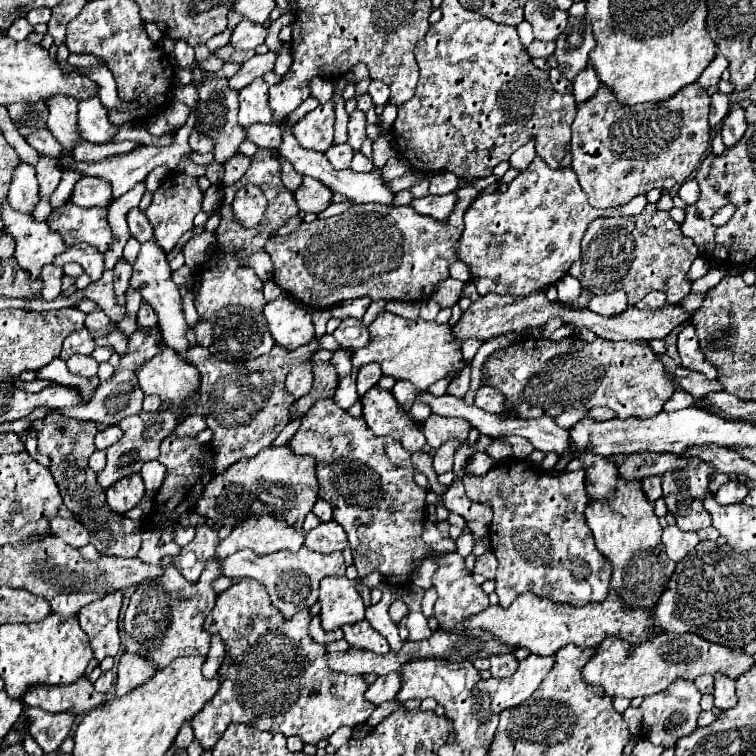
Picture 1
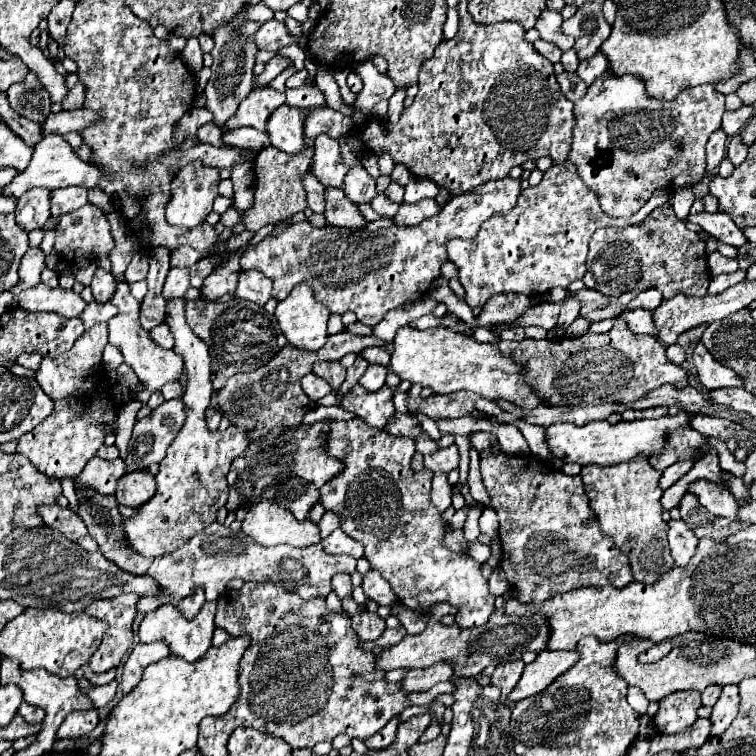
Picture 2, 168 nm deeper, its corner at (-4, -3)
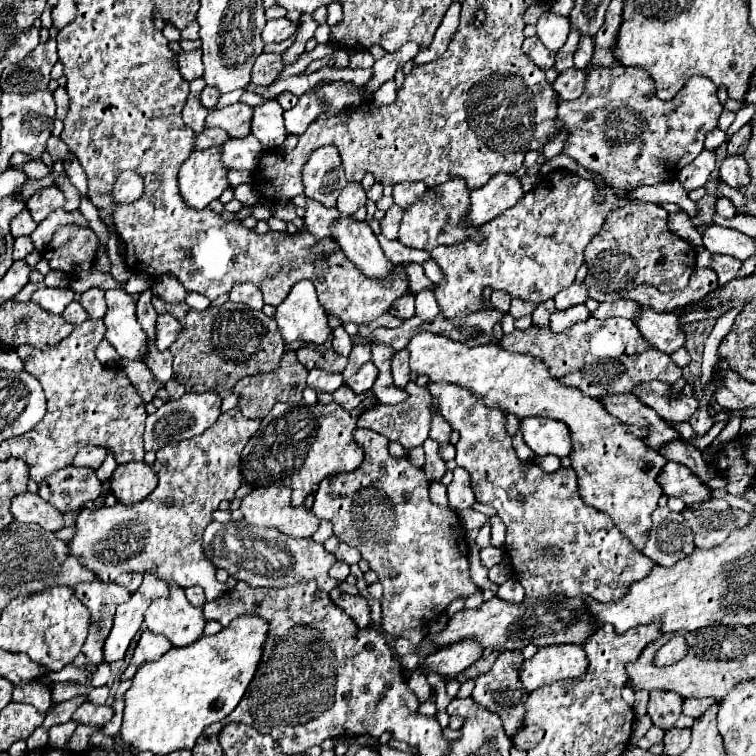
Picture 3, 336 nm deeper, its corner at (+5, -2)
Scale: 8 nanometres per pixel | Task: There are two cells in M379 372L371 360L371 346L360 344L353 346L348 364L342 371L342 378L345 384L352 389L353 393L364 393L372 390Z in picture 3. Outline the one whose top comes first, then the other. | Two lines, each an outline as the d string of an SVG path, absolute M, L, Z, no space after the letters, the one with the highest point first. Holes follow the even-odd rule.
M367 344L353 346L350 356L348 356L348 364L346 364L345 369L342 371L343 380L349 379L368 361L371 361L371 346Z
M371 360L364 363L349 379L345 379L345 384L352 389L353 393L364 393L372 390L378 375L377 367Z

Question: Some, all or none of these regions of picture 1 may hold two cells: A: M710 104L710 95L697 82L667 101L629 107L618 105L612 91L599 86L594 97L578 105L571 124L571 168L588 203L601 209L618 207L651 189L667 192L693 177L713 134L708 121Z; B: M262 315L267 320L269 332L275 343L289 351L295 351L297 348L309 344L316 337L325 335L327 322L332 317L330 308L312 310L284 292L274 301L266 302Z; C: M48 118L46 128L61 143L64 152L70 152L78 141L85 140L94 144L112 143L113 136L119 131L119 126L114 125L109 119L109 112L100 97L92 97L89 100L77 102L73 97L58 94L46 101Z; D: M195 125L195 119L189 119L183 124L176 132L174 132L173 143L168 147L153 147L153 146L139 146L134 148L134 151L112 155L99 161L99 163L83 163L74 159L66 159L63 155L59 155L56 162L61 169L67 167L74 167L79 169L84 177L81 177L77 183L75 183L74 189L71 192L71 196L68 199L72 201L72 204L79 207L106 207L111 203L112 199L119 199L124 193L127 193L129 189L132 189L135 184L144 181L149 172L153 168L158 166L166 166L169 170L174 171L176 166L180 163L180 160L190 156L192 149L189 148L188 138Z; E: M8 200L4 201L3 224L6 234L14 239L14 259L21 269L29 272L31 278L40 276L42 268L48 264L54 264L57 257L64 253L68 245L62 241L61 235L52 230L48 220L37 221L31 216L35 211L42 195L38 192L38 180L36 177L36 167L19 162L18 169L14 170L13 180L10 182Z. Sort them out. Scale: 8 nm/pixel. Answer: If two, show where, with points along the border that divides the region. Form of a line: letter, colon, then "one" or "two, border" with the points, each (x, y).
A: one
B: two, border (312, 310), (311, 322), (315, 337)
C: two, border (78, 102), (76, 113), (77, 131), (82, 139)
D: two, border (84, 176), (99, 176), (106, 180), (111, 187), (113, 198)
E: two, border (8, 200), (8, 204), (13, 209), (30, 215)

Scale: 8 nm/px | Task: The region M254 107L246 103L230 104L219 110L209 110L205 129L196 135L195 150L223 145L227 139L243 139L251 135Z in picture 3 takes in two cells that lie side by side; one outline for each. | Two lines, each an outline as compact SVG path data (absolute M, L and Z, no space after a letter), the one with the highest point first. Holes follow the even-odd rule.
M246 103L230 104L219 110L209 110L205 128L222 128L230 138L243 139L251 135L254 107Z
M205 128L196 135L195 150L206 150L211 147L223 145L230 135L222 128Z

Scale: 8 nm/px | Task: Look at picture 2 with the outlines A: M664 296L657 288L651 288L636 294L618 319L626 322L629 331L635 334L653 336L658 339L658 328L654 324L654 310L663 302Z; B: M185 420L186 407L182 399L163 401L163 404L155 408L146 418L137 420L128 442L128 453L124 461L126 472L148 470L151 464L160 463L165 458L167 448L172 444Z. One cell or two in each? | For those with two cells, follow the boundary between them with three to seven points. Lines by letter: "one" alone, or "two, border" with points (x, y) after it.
A: two, border (653, 311), (639, 307), (630, 308), (623, 312)
B: one

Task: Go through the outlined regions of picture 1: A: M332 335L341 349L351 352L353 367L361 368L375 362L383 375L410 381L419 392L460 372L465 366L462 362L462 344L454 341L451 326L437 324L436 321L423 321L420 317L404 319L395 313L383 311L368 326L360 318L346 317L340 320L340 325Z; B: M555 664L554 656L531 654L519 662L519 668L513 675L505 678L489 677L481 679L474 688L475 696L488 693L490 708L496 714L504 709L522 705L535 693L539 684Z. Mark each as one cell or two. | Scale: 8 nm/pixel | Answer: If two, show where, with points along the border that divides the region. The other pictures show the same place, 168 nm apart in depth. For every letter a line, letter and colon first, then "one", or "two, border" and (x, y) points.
A: two, border (366, 326), (365, 328), (369, 334), (368, 341), (351, 352)
B: one

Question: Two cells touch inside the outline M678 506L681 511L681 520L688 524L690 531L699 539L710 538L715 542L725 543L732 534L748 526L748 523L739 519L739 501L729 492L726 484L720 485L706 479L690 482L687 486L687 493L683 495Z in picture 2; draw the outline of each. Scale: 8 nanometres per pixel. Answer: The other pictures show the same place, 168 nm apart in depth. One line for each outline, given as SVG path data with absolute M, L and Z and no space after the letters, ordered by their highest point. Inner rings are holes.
M697 479L689 483L687 493L694 494L702 507L711 514L724 519L738 520L740 529L748 526L748 523L739 519L739 501L729 492L726 484L720 485L706 479Z
M685 493L678 506L681 511L681 520L688 524L690 531L699 539L710 538L715 542L725 543L727 538L740 530L738 520L724 519L711 514L702 507L694 494Z

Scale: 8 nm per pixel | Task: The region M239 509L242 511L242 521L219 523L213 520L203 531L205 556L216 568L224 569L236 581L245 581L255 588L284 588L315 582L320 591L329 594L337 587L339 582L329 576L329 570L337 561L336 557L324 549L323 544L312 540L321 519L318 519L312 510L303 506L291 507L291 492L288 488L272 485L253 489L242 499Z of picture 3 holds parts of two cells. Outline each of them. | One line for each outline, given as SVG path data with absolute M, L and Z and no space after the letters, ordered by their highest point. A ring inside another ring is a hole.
M275 485L262 486L251 490L242 499L239 509L242 511L243 520L249 526L273 528L293 539L312 538L321 520L314 515L312 510L305 509L303 506L298 508L291 507L291 492L289 489Z
M213 520L203 531L203 548L216 568L255 588L284 588L315 582L320 591L329 594L339 584L329 576L336 557L312 538L293 539L273 528L249 526L244 520L229 523Z

